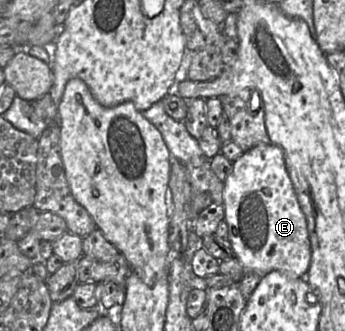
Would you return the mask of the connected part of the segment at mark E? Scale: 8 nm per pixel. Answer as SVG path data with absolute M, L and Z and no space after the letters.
M267 143L243 152L232 163L232 171L223 183L224 221L228 226L231 251L245 272L264 275L276 270L291 277L305 278L311 261L307 221L287 172L283 150L272 143Z

